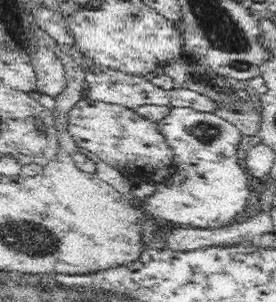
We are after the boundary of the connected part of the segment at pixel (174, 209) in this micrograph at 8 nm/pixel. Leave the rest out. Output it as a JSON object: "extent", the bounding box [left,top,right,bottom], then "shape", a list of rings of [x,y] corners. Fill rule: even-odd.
{"extent":[141,107,255,231],"shape":[[[191,107],[173,108],[165,119],[159,121],[159,125],[175,154],[173,165],[176,173],[167,181],[155,183],[155,195],[147,199],[141,209],[158,222],[165,221],[183,228],[215,231],[215,229],[231,227],[237,215],[248,210],[255,187],[253,178],[241,167],[240,159],[237,157],[237,147],[241,143],[241,130],[212,111],[203,112]]]}

